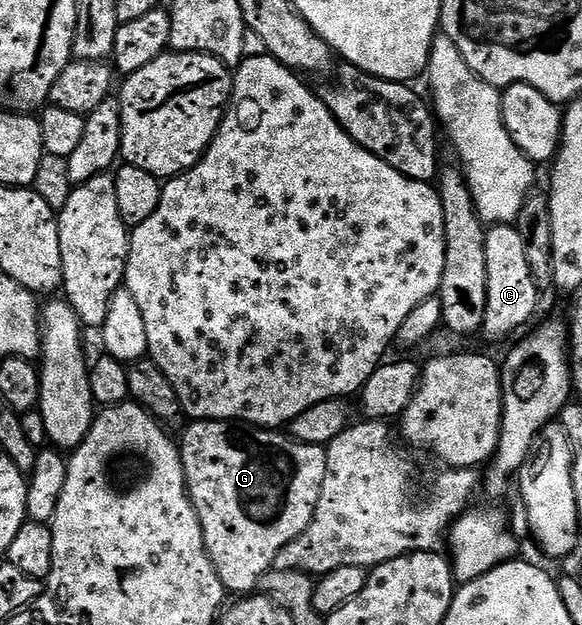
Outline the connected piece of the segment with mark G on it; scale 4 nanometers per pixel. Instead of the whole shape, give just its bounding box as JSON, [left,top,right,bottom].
[178,419,326,592]

